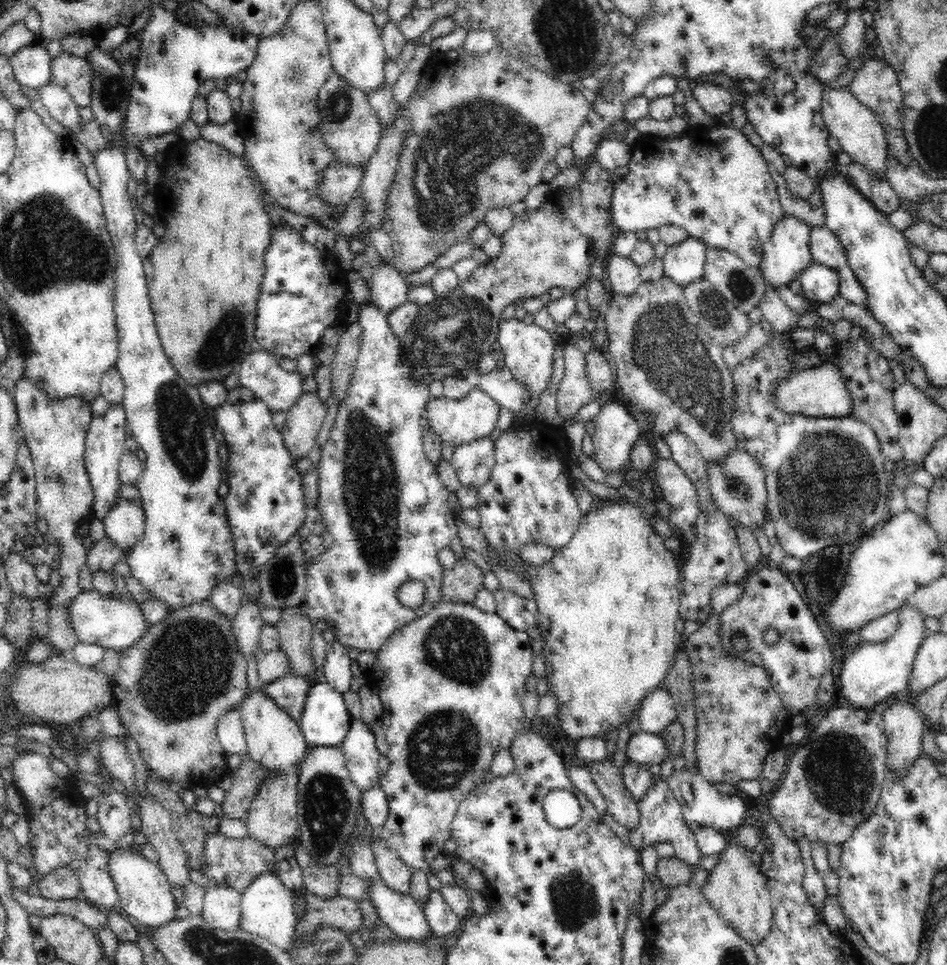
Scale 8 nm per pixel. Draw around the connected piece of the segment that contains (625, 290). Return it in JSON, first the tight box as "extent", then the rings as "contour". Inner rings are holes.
{"extent":[604,253,641,294],"contour":[[[609,253],[604,270],[615,294],[632,294],[641,284],[640,267],[630,258]]]}

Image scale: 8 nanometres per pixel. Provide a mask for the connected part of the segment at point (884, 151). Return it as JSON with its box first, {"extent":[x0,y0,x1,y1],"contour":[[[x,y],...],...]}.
{"extent":[821,87,888,177],"contour":[[[848,87],[824,88],[821,101],[821,113],[829,136],[838,138],[841,150],[852,157],[852,164],[862,165],[874,177],[876,175],[884,175],[885,177],[885,158],[888,154],[887,139],[884,127],[874,115],[874,111],[860,102]]]}

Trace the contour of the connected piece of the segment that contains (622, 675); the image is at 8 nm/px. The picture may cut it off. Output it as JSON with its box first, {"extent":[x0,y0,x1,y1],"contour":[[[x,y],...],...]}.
{"extent":[524,500,681,740],"contour":[[[627,500],[610,501],[610,504],[593,505],[587,514],[582,515],[578,531],[562,549],[556,549],[552,559],[543,565],[532,565],[524,562],[526,580],[531,585],[535,600],[537,602],[538,616],[537,624],[541,630],[544,645],[542,649],[545,656],[544,677],[548,677],[549,688],[558,697],[557,720],[560,728],[564,730],[568,740],[577,740],[586,737],[602,737],[607,740],[606,734],[610,728],[618,727],[622,722],[627,721],[635,710],[640,708],[642,699],[656,688],[663,687],[664,678],[668,667],[673,663],[673,656],[676,646],[676,622],[680,619],[679,604],[681,601],[681,591],[679,590],[679,571],[676,563],[675,553],[668,551],[664,545],[664,539],[657,534],[654,527],[650,527],[648,513],[644,512],[640,506],[629,503]]]}

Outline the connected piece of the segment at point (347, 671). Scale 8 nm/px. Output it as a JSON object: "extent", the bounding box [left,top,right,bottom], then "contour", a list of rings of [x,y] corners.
{"extent":[324,641,353,693],"contour":[[[329,641],[324,658],[324,679],[328,684],[343,693],[351,688],[353,660],[348,655],[348,647],[338,641]]]}

